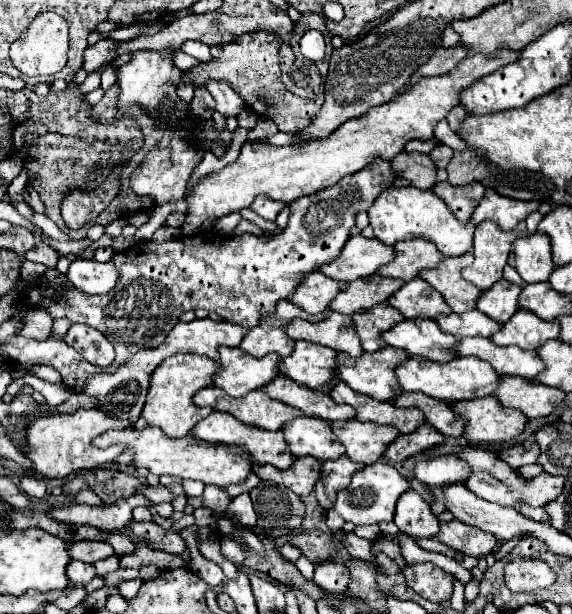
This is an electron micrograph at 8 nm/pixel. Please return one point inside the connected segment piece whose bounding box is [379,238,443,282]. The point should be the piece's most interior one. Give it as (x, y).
(410, 256)

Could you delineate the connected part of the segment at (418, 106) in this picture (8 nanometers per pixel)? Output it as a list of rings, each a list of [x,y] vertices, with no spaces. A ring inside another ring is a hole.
[[[501,50],[495,56],[469,54],[457,68],[453,68],[445,76],[423,78],[397,100],[387,102],[383,106],[371,108],[361,118],[351,118],[343,122],[331,136],[325,140],[307,140],[291,146],[271,146],[263,142],[245,142],[239,158],[233,164],[227,164],[223,170],[207,174],[201,178],[185,198],[187,212],[182,228],[195,230],[205,220],[217,220],[231,212],[239,212],[249,208],[255,196],[267,196],[271,200],[289,204],[297,198],[311,196],[325,188],[335,186],[343,176],[351,176],[363,170],[371,160],[383,158],[393,160],[399,154],[407,140],[433,140],[433,128],[439,120],[447,116],[447,112],[459,104],[459,92],[473,84],[475,80],[495,72],[497,68],[517,60],[517,52]]]

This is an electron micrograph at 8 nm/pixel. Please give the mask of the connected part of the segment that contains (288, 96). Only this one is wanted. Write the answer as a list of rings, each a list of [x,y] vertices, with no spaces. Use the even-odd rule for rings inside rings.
[[[249,32],[243,34],[239,40],[223,44],[223,52],[219,60],[211,60],[205,64],[199,64],[191,70],[187,70],[181,78],[181,82],[193,82],[203,84],[203,80],[215,78],[215,80],[227,80],[231,82],[233,90],[245,100],[245,106],[255,112],[259,118],[263,120],[271,120],[275,122],[275,126],[281,132],[299,132],[303,128],[307,128],[307,124],[311,124],[313,116],[321,110],[323,106],[323,98],[313,100],[313,104],[307,104],[305,98],[295,96],[291,92],[287,92],[287,88],[281,84],[281,70],[279,70],[279,42],[273,34],[269,32]]]

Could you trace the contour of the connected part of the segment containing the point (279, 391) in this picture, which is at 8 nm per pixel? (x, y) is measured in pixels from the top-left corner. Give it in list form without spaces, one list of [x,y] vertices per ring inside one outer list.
[[[277,376],[271,384],[259,388],[271,400],[285,402],[293,408],[299,408],[307,416],[319,416],[323,420],[351,420],[355,418],[355,410],[347,404],[335,404],[325,392],[311,390],[307,386],[295,384],[287,376]]]

